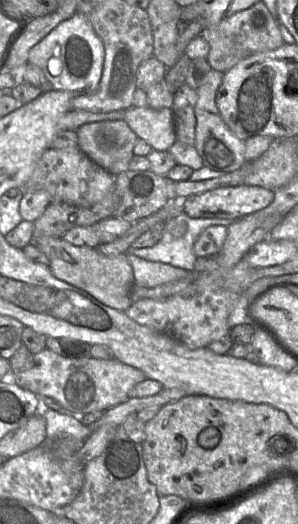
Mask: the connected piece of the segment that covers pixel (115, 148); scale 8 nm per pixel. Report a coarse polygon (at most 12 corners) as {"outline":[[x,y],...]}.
{"outline":[[124,120],[82,125],[79,149],[113,176],[137,135]]}

